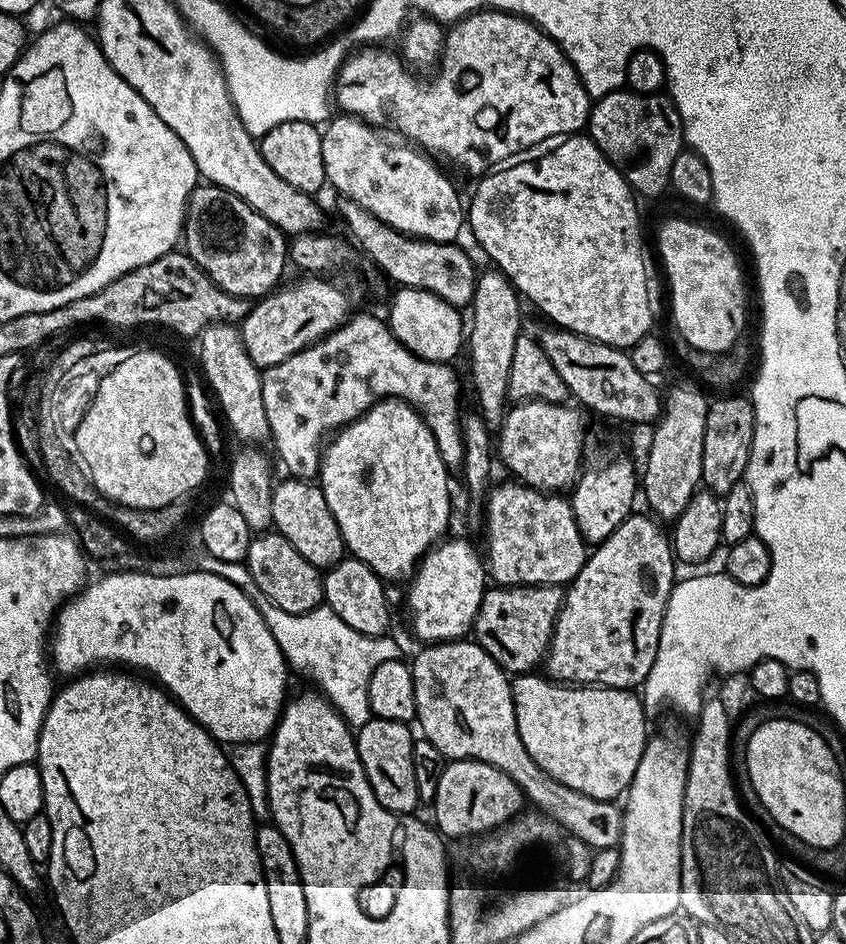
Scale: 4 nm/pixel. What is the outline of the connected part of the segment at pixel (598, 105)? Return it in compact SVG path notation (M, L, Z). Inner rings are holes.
M617 90L599 97L591 105L587 135L600 148L601 154L610 161L617 170L624 175L624 180L633 193L644 196L660 196L670 188L670 169L674 166L674 158L685 147L684 124L680 121L680 115L676 105L664 94L644 96L640 92L631 90Z

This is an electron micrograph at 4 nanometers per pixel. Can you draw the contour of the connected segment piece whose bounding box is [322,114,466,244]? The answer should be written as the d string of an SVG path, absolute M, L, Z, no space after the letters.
M340 114L340 117L329 119L322 132L322 162L324 163L324 179L333 184L343 199L358 202L374 218L386 222L394 230L417 240L433 240L436 244L450 244L457 239L456 235L466 228L466 208L460 204L460 196L456 188L444 177L445 169L438 166L435 159L429 158L423 151L404 142L391 144L384 136L379 136L377 129L359 116Z

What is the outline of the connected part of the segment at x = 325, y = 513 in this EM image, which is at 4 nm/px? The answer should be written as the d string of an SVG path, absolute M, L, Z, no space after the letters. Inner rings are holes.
M284 478L281 484L279 481L272 489L272 522L275 531L281 532L286 542L314 567L327 570L345 559L342 530L338 530L338 522L330 514L330 506L326 506L319 483L295 478Z

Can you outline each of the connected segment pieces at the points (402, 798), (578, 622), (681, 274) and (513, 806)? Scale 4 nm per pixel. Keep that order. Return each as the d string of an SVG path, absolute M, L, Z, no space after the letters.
M375 718L366 722L355 733L358 758L362 762L362 770L366 774L368 784L387 812L397 814L415 813L420 804L418 782L414 782L414 743L413 729L402 722L377 720Z
M633 514L627 516L622 522L622 526L618 526L618 530L614 530L614 534L610 534L610 538L606 538L600 544L595 545L591 549L588 561L582 566L582 570L576 575L575 580L567 585L564 604L560 607L560 613L552 631L552 643L548 645L548 655L546 657L546 665L548 664L549 672L547 672L547 675L553 681L563 682L568 686L603 686L606 688L626 688L632 690L637 686L643 685L644 679L650 674L650 666L654 666L654 658L658 654L658 638L662 630L664 611L672 593L672 585L677 583L678 580L678 576L676 576L678 564L674 559L669 533L665 529L663 532L660 529L663 527L651 515L643 515Z
M668 220L656 236L660 247L660 260L668 275L668 288L672 291L672 320L684 335L689 348L701 348L704 352L727 352L737 347L740 331L744 328L744 276L732 248L716 232L695 224L692 220Z
M448 760L442 770L442 778L438 778L434 824L441 837L475 838L515 820L525 804L526 797L520 787L502 770L481 760Z

